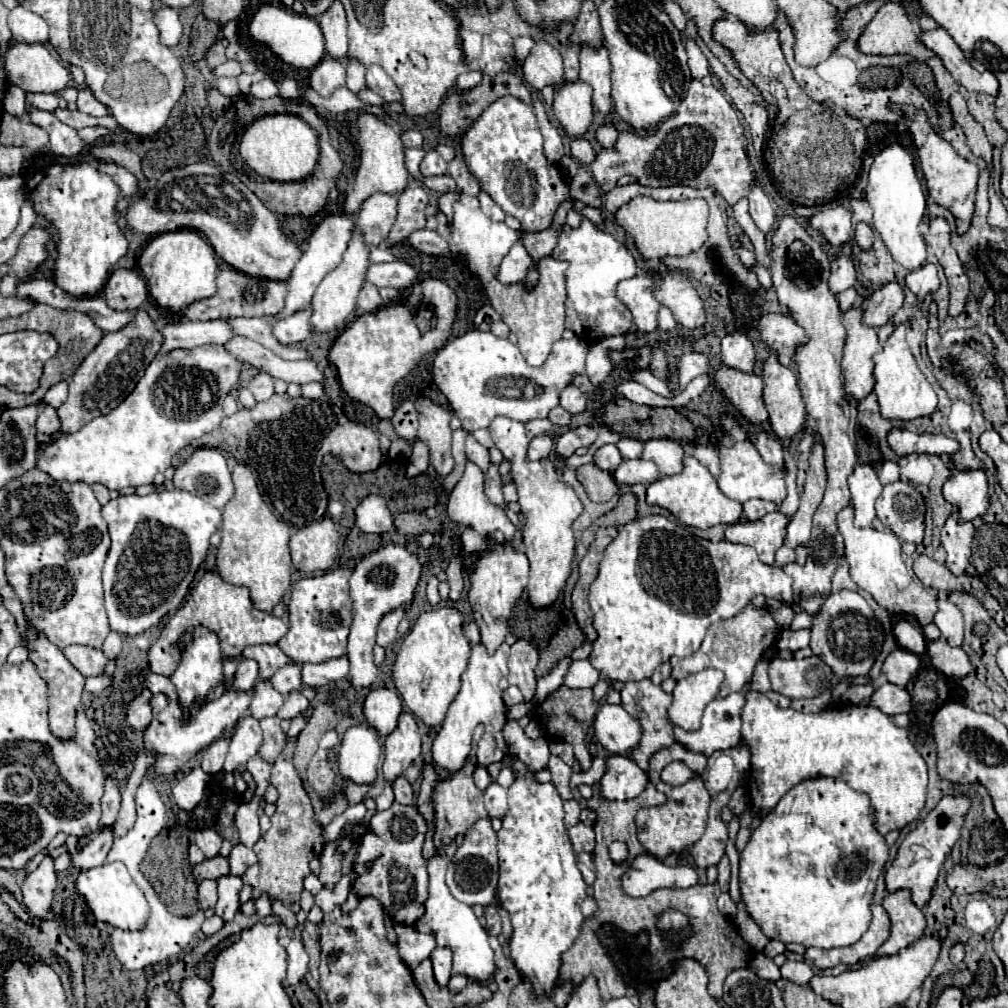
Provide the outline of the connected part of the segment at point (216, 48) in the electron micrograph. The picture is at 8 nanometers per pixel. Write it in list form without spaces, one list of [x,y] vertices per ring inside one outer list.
[[[215,42],[207,52],[205,52],[205,62],[207,62],[207,68],[211,70],[211,72],[215,72],[215,68],[219,66],[219,64],[223,64],[227,58],[225,58],[225,48],[223,48],[223,44],[221,42]]]

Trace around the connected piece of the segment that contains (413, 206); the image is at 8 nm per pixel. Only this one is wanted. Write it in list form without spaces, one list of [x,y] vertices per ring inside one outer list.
[[[409,178],[407,188],[397,196],[399,200],[399,212],[397,212],[397,220],[389,232],[389,236],[379,244],[379,248],[391,248],[395,244],[395,240],[407,240],[407,236],[415,230],[425,228],[427,224],[427,216],[425,216],[425,208],[427,208],[427,198],[425,198],[425,188],[419,186],[417,180]]]

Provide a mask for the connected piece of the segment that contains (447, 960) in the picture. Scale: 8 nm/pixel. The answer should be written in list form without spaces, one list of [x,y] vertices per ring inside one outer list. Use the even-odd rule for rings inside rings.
[[[449,948],[433,950],[431,960],[433,960],[433,972],[435,972],[437,984],[447,986],[447,982],[451,978],[451,950]]]

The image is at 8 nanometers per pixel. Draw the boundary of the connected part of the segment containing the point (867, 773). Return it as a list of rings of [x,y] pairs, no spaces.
[[[749,690],[749,692],[745,694],[745,706],[743,706],[743,710],[741,710],[741,720],[743,720],[743,728],[741,728],[743,740],[745,740],[745,744],[747,744],[749,750],[751,750],[751,776],[749,776],[749,780],[751,780],[751,784],[755,786],[755,788],[749,788],[749,794],[751,794],[753,806],[757,806],[757,808],[761,810],[761,816],[765,816],[771,808],[775,808],[775,804],[781,800],[781,796],[785,796],[795,784],[799,784],[799,782],[803,782],[803,780],[809,780],[809,778],[817,778],[817,776],[841,778],[841,780],[845,780],[851,788],[855,788],[857,792],[869,794],[869,796],[871,796],[871,804],[875,804],[875,810],[877,810],[877,828],[879,828],[879,832],[883,832],[883,834],[887,834],[889,830],[895,830],[895,828],[903,828],[905,824],[917,820],[921,808],[925,806],[925,794],[927,794],[927,764],[923,762],[923,758],[921,758],[921,754],[915,750],[915,746],[909,742],[907,730],[905,730],[905,728],[899,728],[899,726],[893,722],[893,718],[887,716],[887,714],[883,714],[879,708],[843,704],[843,706],[825,708],[823,712],[817,712],[817,714],[803,714],[803,712],[793,710],[793,708],[783,710],[783,708],[775,706],[765,694],[755,692],[755,690]]]

